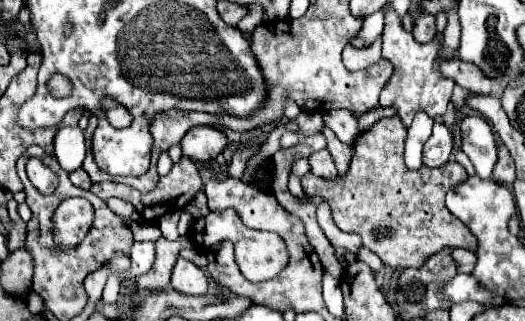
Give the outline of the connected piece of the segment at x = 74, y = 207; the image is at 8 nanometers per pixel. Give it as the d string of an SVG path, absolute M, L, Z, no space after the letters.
M69 198L53 214L53 242L59 250L77 248L93 224L93 206L85 198Z

